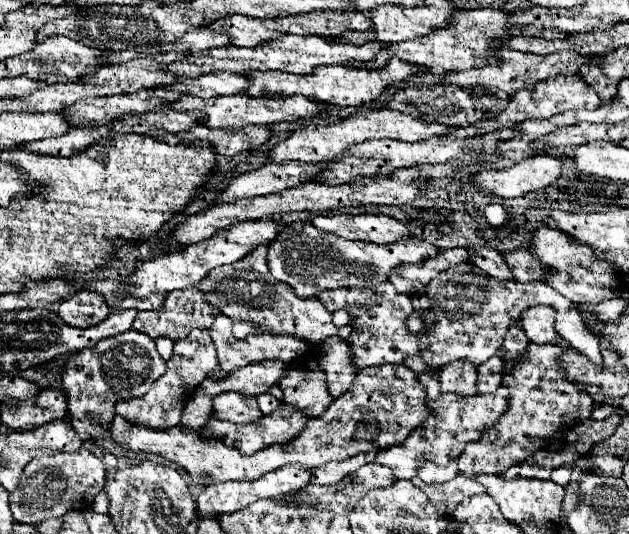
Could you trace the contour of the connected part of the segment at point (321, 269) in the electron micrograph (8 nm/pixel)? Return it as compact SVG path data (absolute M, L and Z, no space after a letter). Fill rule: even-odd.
M294 221L278 233L268 247L268 269L274 279L294 287L298 297L316 297L318 291L336 287L374 287L386 281L390 269L400 263L418 263L430 255L436 255L436 247L416 237L402 239L400 243L378 245L372 241L348 241L338 235L314 229L312 223Z

